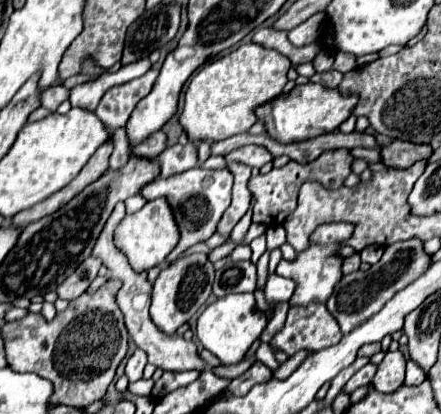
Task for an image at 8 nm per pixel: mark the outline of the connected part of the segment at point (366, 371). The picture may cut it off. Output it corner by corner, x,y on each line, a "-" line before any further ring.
369,362
369,364
365,364
357,374
353,374
353,378
345,384
345,392
353,392
355,388
359,388
359,386
367,386
367,382
371,382
371,378
375,376
375,372
377,372
377,364
373,364
373,362

